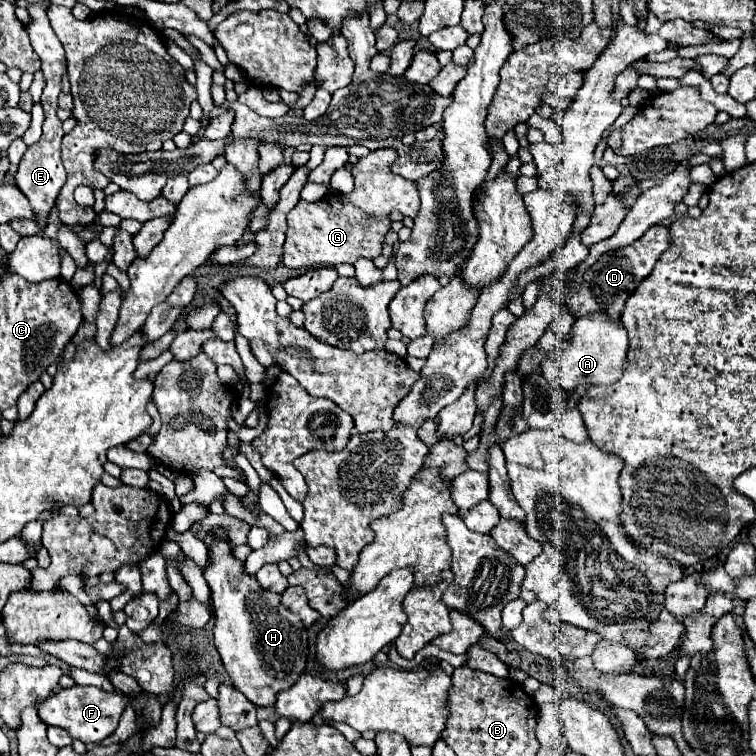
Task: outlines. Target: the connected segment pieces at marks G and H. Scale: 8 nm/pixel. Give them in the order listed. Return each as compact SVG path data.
M396 149L370 151L354 163L354 191L348 195L326 195L316 203L300 203L288 213L288 231L284 245L284 265L290 269L310 269L320 265L356 263L356 259L374 259L382 253L384 237L390 231L392 209L406 209L404 215L414 217L420 205L414 181L406 181L392 173Z
M224 531L216 533L216 545L210 551L210 567L204 577L212 589L212 605L216 611L214 643L232 685L256 707L270 707L276 695L290 689L304 673L308 661L308 629L300 615L282 605L280 595L264 591L260 583L244 575L242 561L232 557L232 545Z

